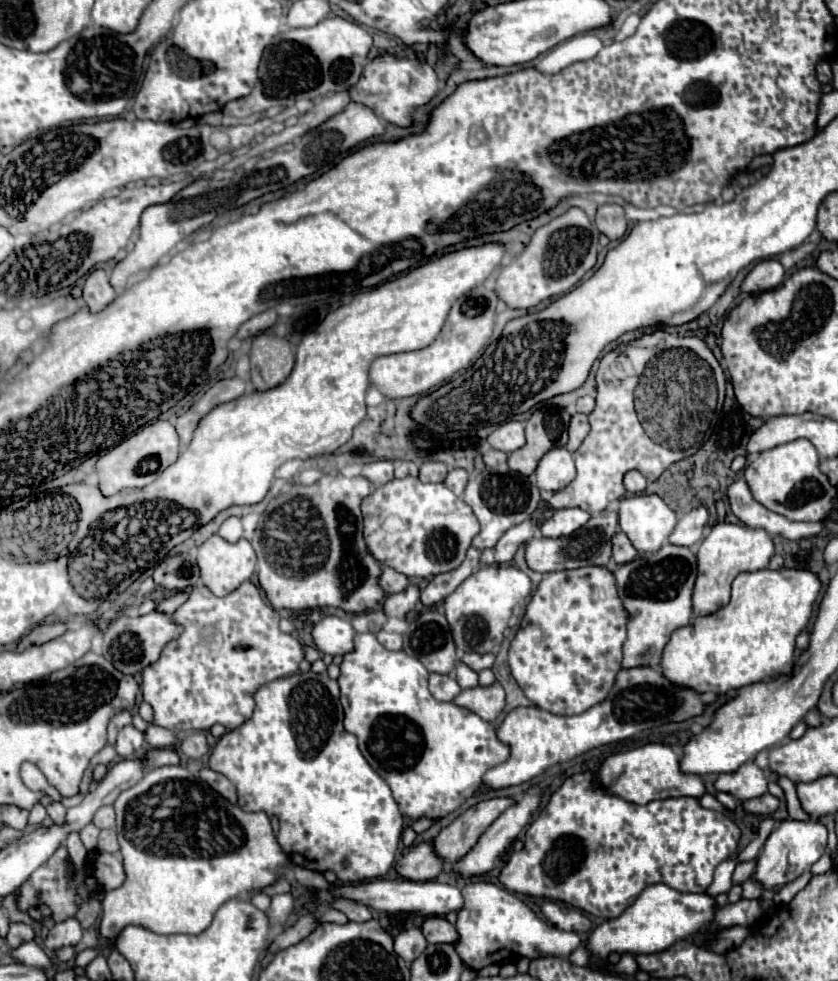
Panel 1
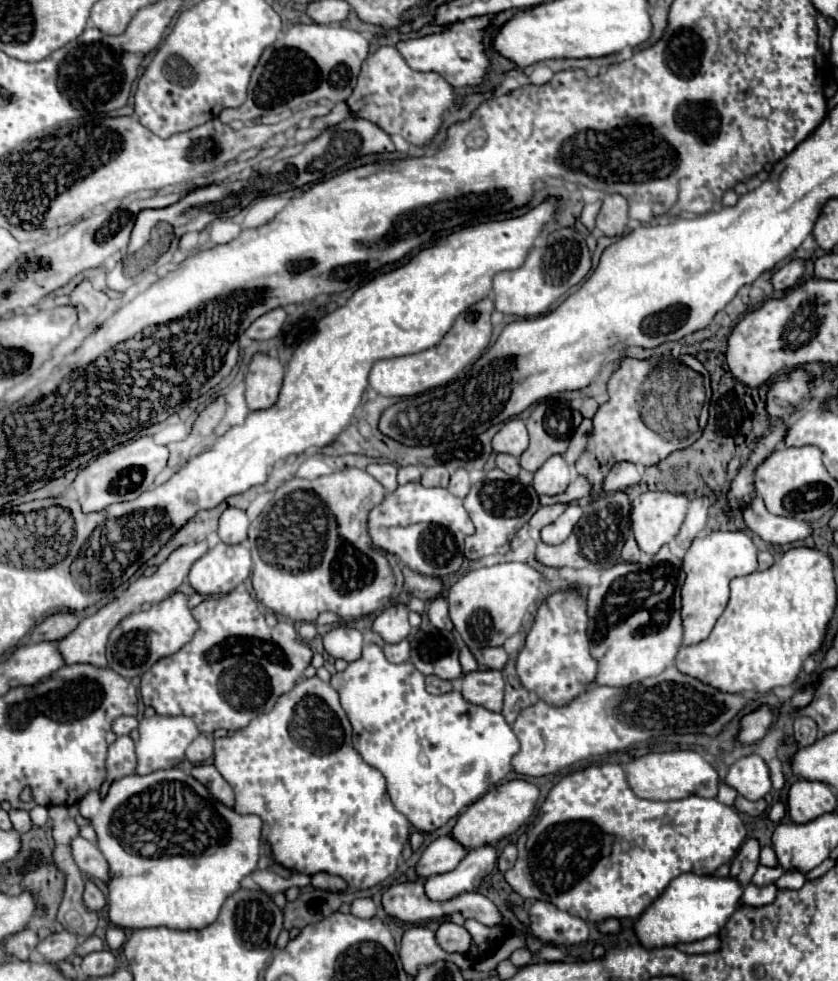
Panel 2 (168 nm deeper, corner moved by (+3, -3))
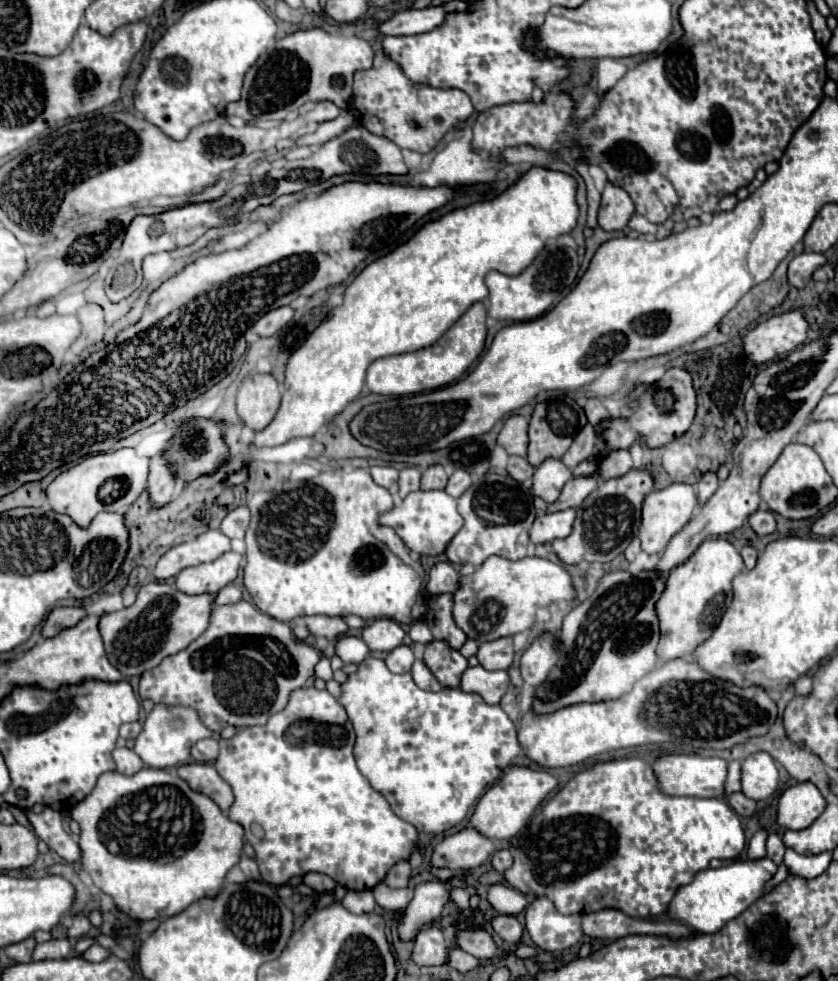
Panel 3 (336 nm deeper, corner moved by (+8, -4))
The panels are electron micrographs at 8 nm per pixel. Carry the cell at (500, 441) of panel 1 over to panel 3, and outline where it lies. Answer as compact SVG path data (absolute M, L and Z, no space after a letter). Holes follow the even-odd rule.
M510 416L500 434L498 434L498 444L508 452L516 456L526 456L528 448L528 420L522 416Z

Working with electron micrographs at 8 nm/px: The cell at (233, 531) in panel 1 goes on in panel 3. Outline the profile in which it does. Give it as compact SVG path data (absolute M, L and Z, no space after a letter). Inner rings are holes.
M238 506L234 510L230 510L220 526L220 532L226 534L228 538L244 538L244 532L248 528L250 522L250 512L246 506Z

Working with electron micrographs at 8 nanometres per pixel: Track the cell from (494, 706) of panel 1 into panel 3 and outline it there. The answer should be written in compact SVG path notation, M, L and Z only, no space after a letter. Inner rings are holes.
M474 666L474 668L466 668L466 672L462 674L460 688L464 692L480 694L484 698L484 702L488 702L488 704L498 704L502 694L508 688L508 682L510 682L510 678L504 670L488 672L482 666Z

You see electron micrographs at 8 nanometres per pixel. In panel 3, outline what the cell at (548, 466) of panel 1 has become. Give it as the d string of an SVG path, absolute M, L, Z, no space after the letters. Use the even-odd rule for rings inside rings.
M546 458L532 476L532 492L548 504L560 496L562 486L572 478L572 472L556 458Z

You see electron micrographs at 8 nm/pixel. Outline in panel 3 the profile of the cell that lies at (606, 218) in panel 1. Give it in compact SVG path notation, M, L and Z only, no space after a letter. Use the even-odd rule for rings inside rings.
M606 184L598 210L598 226L608 232L622 230L626 228L632 214L634 214L634 204L630 196L622 188L614 184Z

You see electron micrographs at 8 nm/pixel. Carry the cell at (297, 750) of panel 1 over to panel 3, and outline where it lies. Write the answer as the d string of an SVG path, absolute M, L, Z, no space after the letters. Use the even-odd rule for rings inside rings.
M314 686L294 690L286 708L270 716L264 726L242 728L230 740L220 738L220 754L214 766L234 790L234 804L228 816L246 828L246 840L256 850L256 862L264 882L282 886L292 876L320 872L348 890L370 890L384 880L398 860L410 858L418 830L400 820L390 810L384 796L362 776L352 756L354 740L354 728L346 710L328 690L318 690ZM252 824L260 826L262 836L254 836Z

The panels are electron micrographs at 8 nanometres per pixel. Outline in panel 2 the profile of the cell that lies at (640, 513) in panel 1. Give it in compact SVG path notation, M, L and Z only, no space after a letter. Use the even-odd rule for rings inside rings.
M647 491L633 499L631 509L631 527L637 539L637 545L647 555L655 555L663 545L671 543L679 533L679 527L685 519L689 507L689 499L683 493L669 493L669 491Z

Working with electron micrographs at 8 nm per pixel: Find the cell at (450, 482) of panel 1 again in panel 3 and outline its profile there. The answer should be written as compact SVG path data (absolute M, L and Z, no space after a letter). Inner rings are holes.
M456 470L450 478L448 478L448 486L446 486L446 492L452 496L452 498L460 498L466 488L470 486L470 474L466 470Z

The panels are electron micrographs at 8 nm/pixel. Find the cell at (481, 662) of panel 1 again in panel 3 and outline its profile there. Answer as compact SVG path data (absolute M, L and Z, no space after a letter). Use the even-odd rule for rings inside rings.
M498 638L494 642L482 642L476 658L486 670L508 670L514 658L512 638Z

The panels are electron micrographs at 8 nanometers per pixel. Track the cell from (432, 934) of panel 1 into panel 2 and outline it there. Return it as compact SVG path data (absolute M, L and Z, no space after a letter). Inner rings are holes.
M451 921L441 923L441 927L437 929L437 941L449 953L455 953L455 951L467 953L469 947L471 947L469 931L465 927L461 927L461 925L451 923Z

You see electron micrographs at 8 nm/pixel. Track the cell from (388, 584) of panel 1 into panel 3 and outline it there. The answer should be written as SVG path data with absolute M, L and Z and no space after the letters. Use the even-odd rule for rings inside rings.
M438 562L428 574L428 580L424 584L424 590L434 596L434 594L444 594L444 592L454 592L458 588L458 572L452 568L448 562Z

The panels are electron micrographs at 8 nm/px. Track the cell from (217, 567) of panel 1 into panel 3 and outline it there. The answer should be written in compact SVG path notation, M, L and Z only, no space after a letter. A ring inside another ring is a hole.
M226 552L212 562L184 568L176 576L176 588L186 594L216 594L238 576L242 554Z

